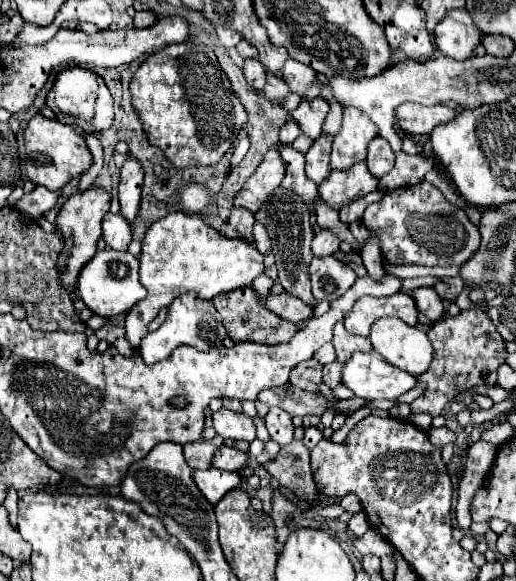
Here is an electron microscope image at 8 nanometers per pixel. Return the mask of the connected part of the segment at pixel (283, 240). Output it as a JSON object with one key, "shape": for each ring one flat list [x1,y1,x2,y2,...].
{"shape":[[273,194,269,200,265,200,265,206,261,204,261,208,255,214,257,222,261,222,271,238,271,246,275,252,275,260,277,260,277,270,279,270,279,282,281,286,301,298,307,304,315,304,315,298,311,294,311,284,309,284,309,262,313,258,311,254,311,238,315,236,311,222,309,222,309,206,293,194]]}

